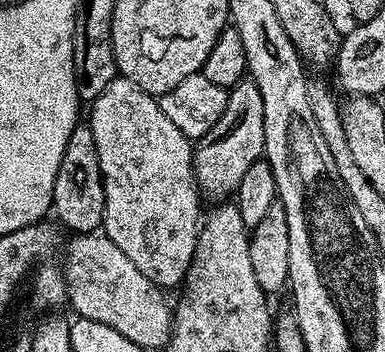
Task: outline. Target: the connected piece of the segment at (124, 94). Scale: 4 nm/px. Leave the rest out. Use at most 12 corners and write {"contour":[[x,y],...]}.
{"contour":[[116,77],[89,126],[102,234],[160,289],[199,240],[187,139]]}

